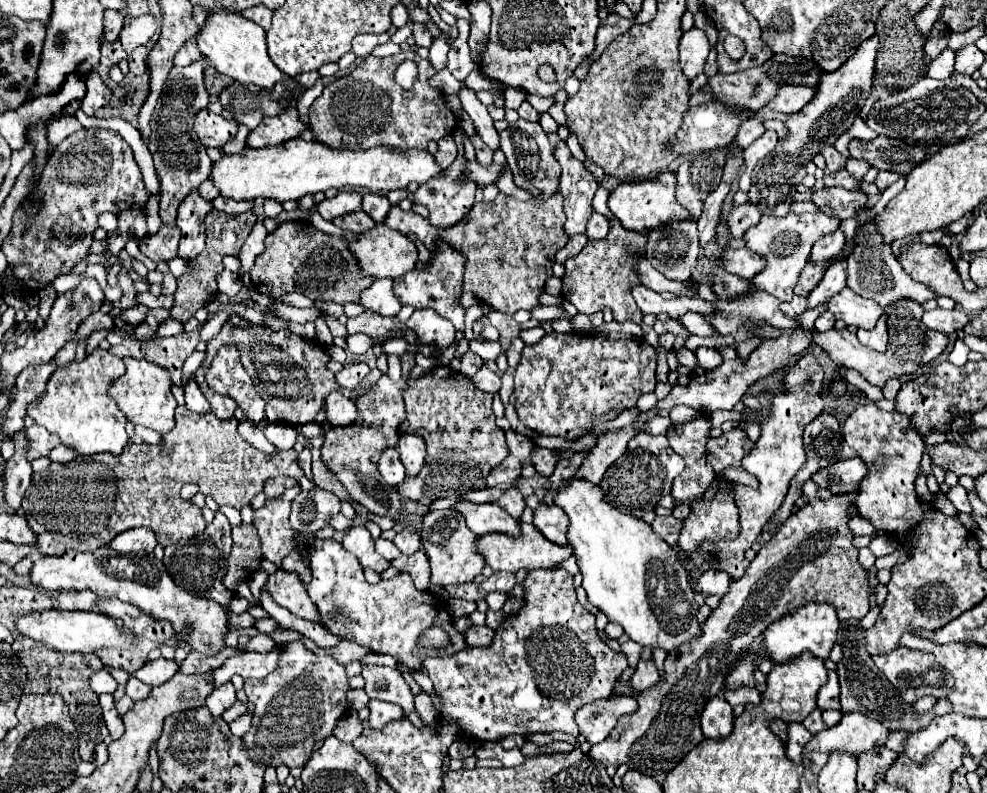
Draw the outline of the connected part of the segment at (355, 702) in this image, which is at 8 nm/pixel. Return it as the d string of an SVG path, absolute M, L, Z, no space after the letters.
M350 689L347 692L347 700L350 703L350 707L355 710L360 710L367 707L370 699L364 689Z

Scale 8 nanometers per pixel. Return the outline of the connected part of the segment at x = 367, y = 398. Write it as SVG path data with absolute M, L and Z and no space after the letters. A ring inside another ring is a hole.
M383 376L375 390L369 394L363 394L355 398L357 404L357 420L355 424L349 424L349 428L329 428L323 434L323 446L321 446L321 460L325 466L337 476L337 480L347 488L351 498L371 510L379 516L389 516L397 520L397 512L401 508L399 494L395 494L393 488L385 486L377 466L373 464L371 456L377 452L383 452L385 448L393 448L397 444L397 430L401 422L405 420L405 408L403 408L403 382L391 382L387 376Z

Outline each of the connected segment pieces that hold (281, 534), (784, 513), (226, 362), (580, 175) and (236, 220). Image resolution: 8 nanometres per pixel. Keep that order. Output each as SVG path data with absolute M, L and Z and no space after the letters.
M293 486L285 490L283 496L273 500L269 498L267 504L253 516L253 526L257 528L261 538L263 558L273 562L277 568L281 568L285 556L289 556L293 550L301 552L301 546L305 546L301 540L297 540L295 530L289 524L291 500L299 492L301 492L299 486Z
M821 412L811 424L807 424L805 434L803 434L803 446L805 446L807 462L805 462L803 468L793 476L793 480L791 480L791 488L789 488L789 492L787 492L785 502L783 502L783 504L779 506L779 510L771 516L771 522L773 522L773 524L783 524L783 522L791 516L793 506L795 506L795 500L803 494L803 490L801 490L803 484L805 484L805 482L807 482L817 470L821 470L821 468L825 468L825 466L837 462L837 460L845 460L845 458L853 458L853 456L857 456L857 452L853 452L853 450L845 444L843 436L841 436L841 422L839 422L839 418L837 418L835 412Z
M225 346L213 358L213 366L207 370L207 384L219 394L231 396L239 408L247 414L249 422L259 423L263 420L265 402L257 392L253 380L245 372L239 352L231 346Z
M557 140L553 148L555 160L561 164L561 178L559 178L559 192L563 194L565 202L565 232L569 236L585 232L587 220L593 214L591 200L597 192L597 180L593 174L585 170L585 166L573 158L565 140Z
M215 208L209 212L209 216L205 218L207 246L205 246L205 250L201 254L197 254L193 260L187 262L185 274L177 280L179 286L177 286L177 292L173 294L175 306L169 310L171 312L171 318L181 320L181 322L187 322L199 308L207 306L209 302L213 302L217 298L217 294L219 294L217 274L223 272L223 258L227 254L239 256L241 246L247 240L249 232L251 232L251 228L255 224L255 220L257 220L257 216L253 212L245 212L241 216L229 216L225 212L217 212Z

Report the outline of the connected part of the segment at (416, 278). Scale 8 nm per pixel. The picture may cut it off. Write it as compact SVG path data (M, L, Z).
M439 244L437 254L431 258L431 262L427 266L423 266L419 270L411 270L405 276L395 280L395 294L401 298L403 304L409 304L413 308L433 308L439 316L451 320L455 324L457 330L465 330L465 308L457 306L457 298L461 296L461 282L463 282L463 266L465 266L465 258L449 248L447 244Z

